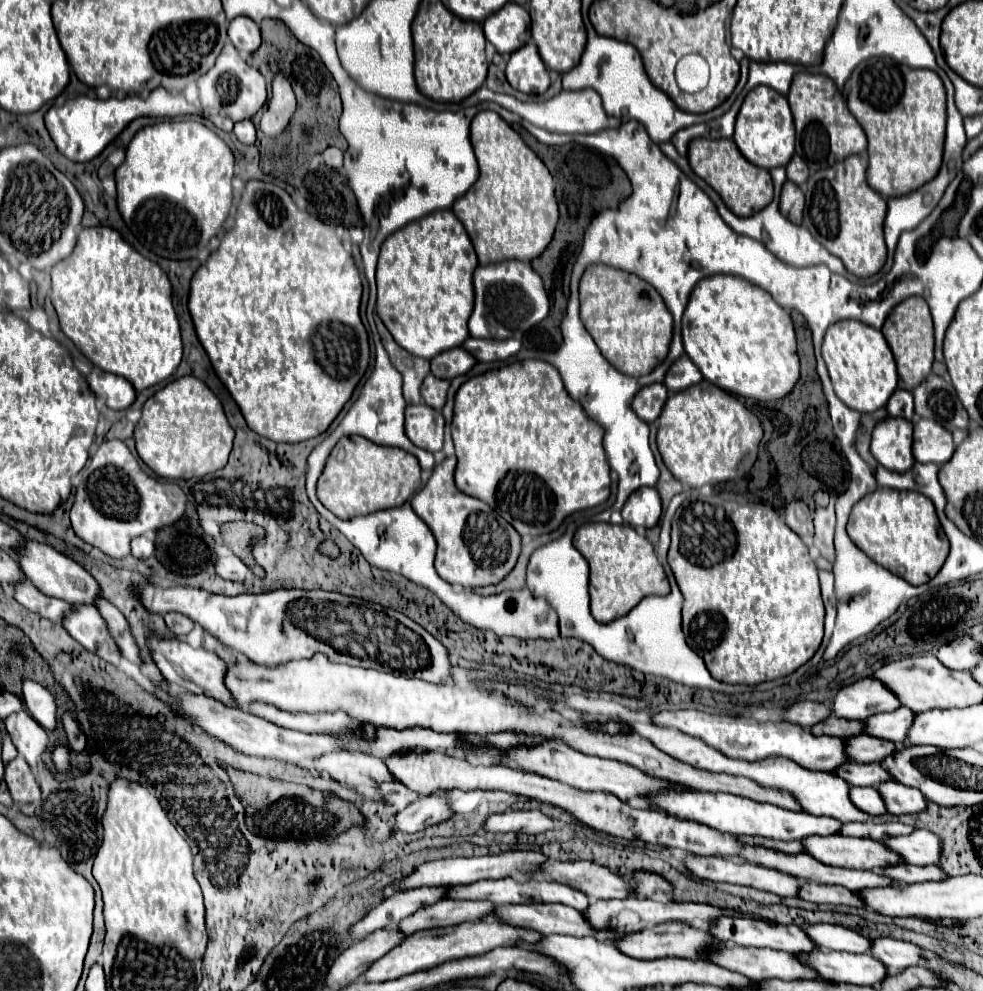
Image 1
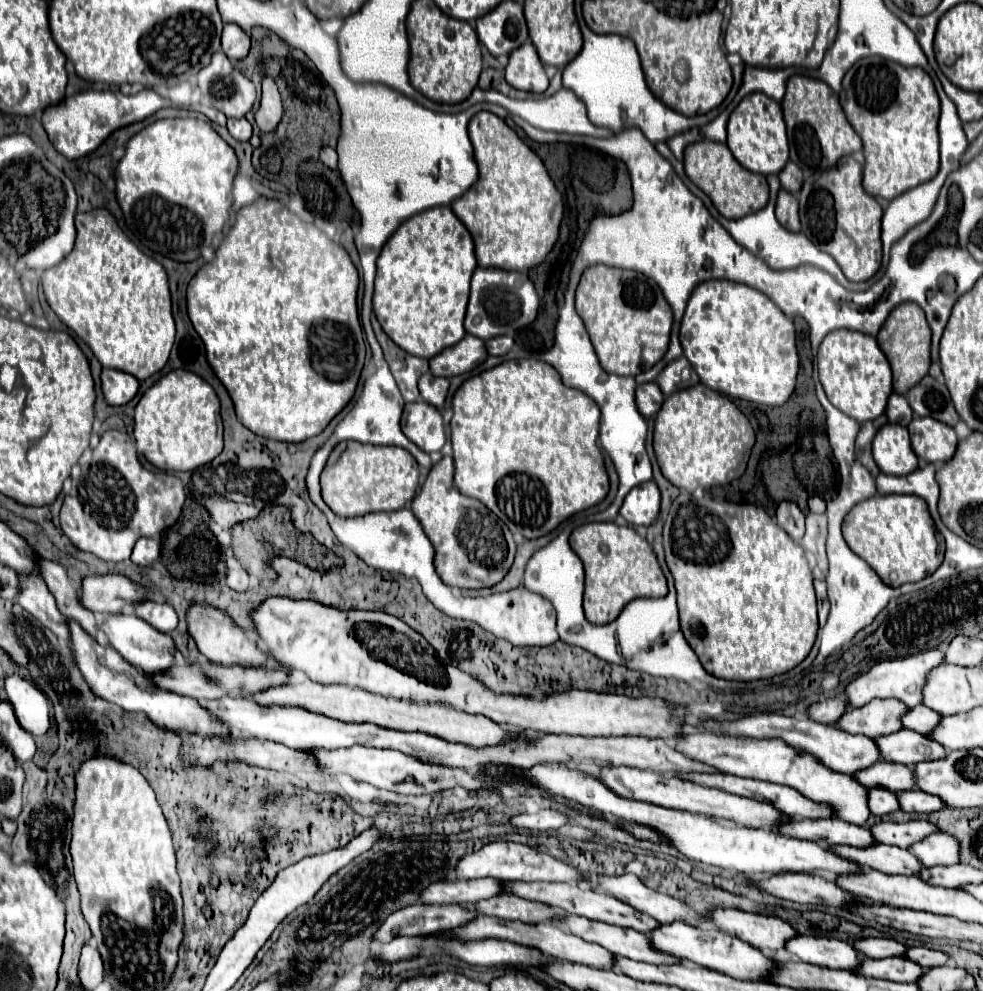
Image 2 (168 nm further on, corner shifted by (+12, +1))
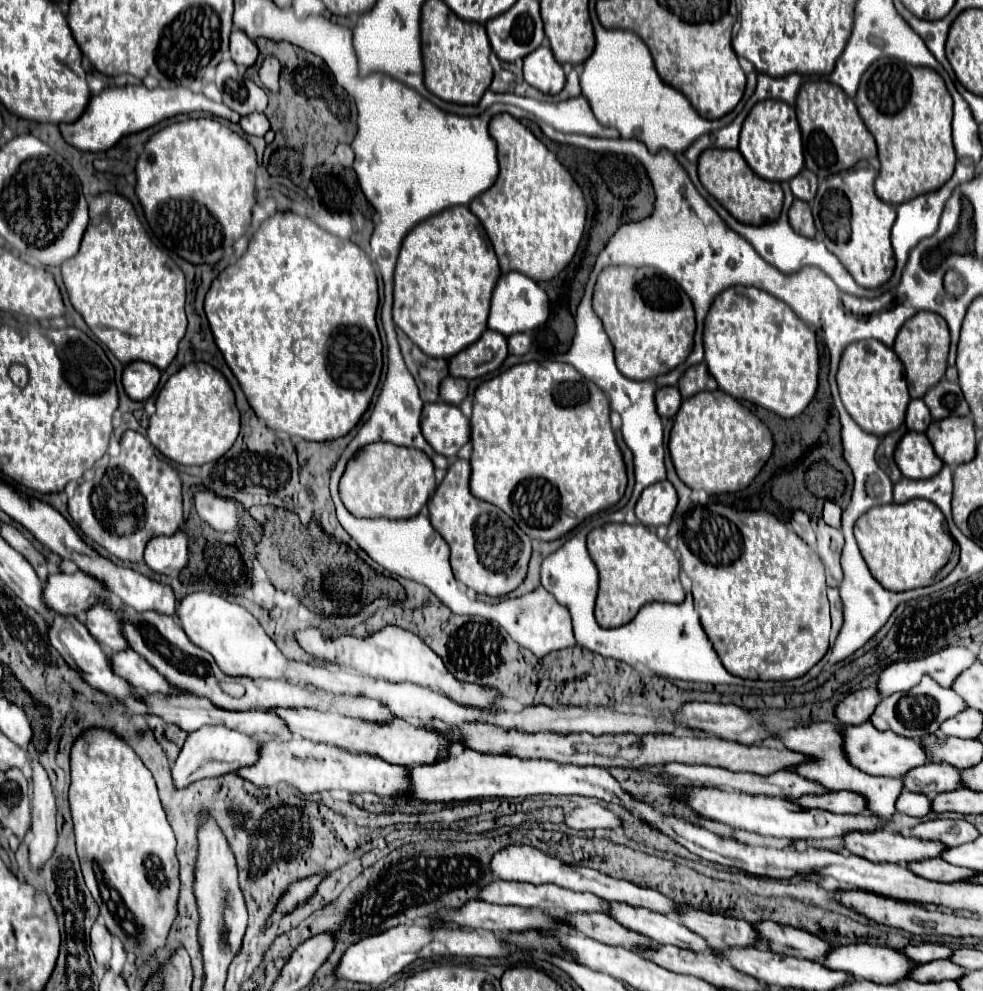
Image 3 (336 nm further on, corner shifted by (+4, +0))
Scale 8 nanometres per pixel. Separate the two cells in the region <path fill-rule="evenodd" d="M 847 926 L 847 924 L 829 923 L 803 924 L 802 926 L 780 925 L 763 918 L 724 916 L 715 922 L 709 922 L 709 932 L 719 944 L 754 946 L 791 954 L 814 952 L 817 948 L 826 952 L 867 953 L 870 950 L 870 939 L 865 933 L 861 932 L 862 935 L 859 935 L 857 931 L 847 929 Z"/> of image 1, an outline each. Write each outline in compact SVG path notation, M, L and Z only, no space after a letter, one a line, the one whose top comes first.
M724 916L715 922L709 922L709 932L717 939L719 944L754 946L785 951L791 954L814 952L814 949L818 948L800 926L793 924L780 925L763 918Z
M815 923L800 926L820 950L863 954L870 950L870 939L861 932L847 929L847 924Z

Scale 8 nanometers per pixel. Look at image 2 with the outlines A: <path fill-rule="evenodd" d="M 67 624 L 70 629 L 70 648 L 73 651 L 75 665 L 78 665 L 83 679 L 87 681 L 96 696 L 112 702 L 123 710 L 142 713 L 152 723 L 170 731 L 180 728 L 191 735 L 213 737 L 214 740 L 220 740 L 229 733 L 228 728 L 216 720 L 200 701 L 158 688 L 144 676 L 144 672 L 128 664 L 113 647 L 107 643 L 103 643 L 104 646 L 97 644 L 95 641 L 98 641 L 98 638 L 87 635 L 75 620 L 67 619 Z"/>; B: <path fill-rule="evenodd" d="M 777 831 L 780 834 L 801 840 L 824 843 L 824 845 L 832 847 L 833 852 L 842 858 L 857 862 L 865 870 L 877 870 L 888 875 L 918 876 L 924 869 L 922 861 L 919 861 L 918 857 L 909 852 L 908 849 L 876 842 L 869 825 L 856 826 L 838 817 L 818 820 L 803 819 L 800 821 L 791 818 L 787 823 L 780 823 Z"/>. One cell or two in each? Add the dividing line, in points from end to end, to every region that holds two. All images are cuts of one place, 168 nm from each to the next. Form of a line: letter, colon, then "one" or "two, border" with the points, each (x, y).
A: one
B: two, border (877, 843), (861, 848), (850, 845), (832, 847)

